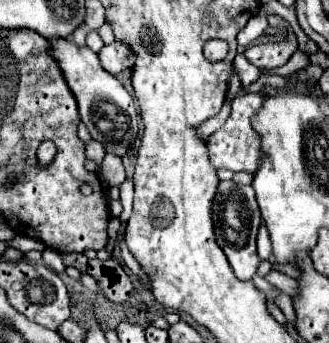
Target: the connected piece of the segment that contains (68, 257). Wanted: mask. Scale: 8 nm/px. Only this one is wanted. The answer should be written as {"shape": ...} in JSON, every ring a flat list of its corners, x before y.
{"shape":[[61,253,61,259,67,267,77,267,81,273,91,275,97,281,105,299,109,299,111,303,123,303,129,299,133,291,133,283,129,275,123,271,123,267,119,265,119,261,87,259,85,255,79,253]]}

